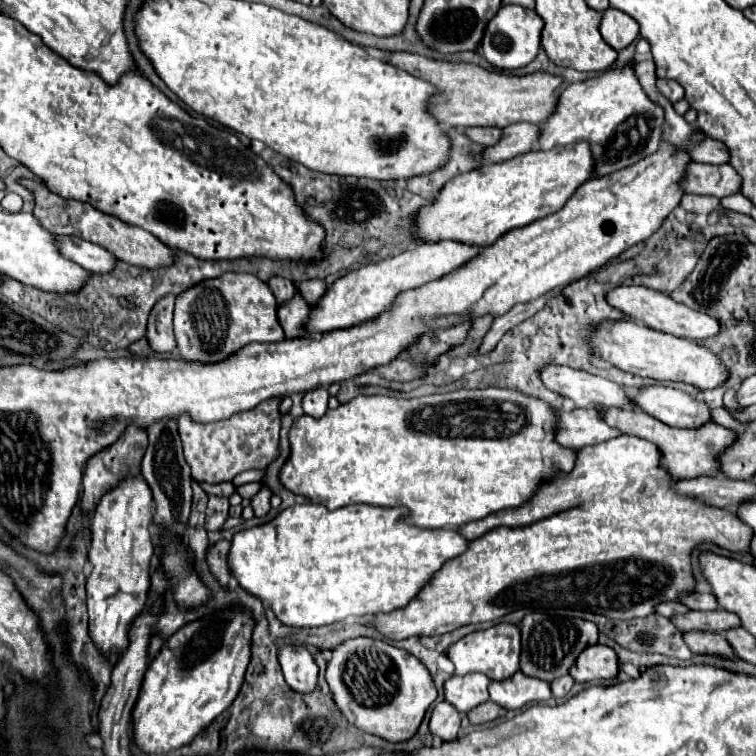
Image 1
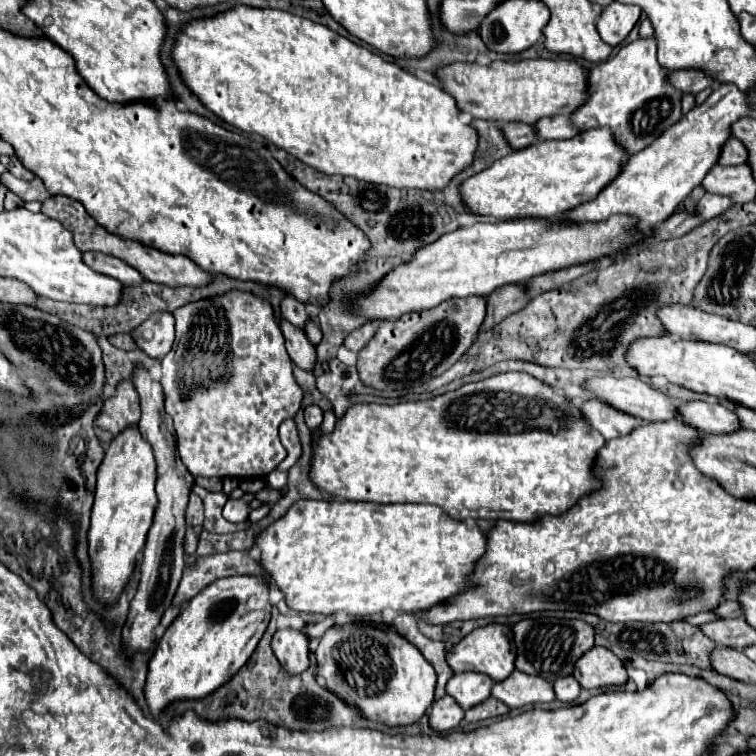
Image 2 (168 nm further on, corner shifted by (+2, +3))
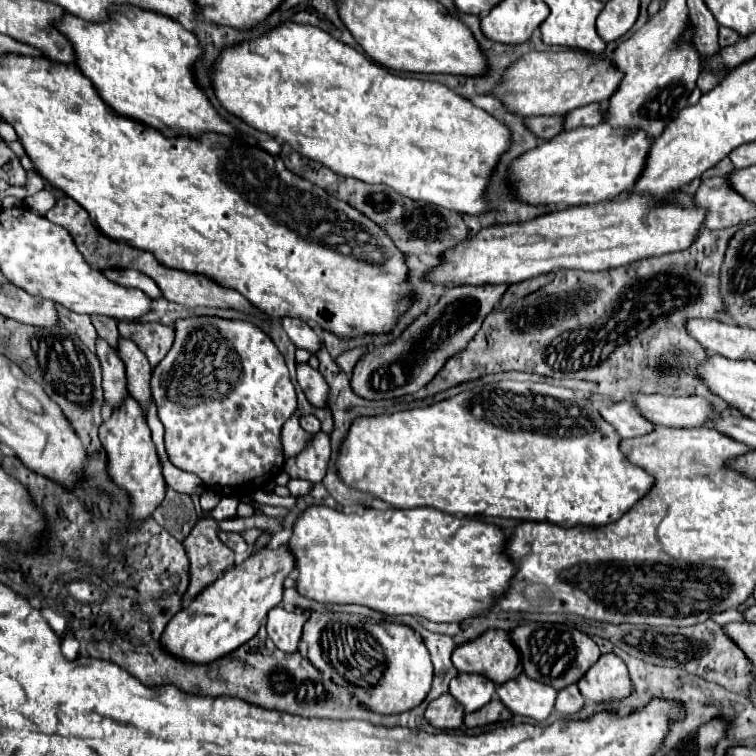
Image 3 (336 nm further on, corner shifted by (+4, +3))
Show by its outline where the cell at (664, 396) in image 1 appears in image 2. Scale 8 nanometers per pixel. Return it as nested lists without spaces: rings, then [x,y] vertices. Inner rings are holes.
[[[707,401],[685,403],[681,405],[681,419],[699,431],[703,429],[703,433],[727,435],[741,429],[739,417],[719,403],[707,403]]]

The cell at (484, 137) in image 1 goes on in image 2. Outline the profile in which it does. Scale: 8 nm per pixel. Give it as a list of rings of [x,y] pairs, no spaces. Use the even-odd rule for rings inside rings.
[[[505,123],[503,127],[503,133],[509,141],[509,145],[513,149],[523,149],[527,145],[531,145],[535,141],[535,125],[529,125],[529,123]]]

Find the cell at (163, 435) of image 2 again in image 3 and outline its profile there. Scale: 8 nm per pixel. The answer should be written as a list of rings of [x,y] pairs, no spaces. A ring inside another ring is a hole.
[[[119,339],[119,357],[125,363],[127,369],[127,389],[129,395],[141,405],[143,413],[147,415],[147,409],[153,401],[151,397],[151,365],[145,357],[145,353],[141,353],[137,349],[137,345],[133,345],[133,341],[129,339]]]

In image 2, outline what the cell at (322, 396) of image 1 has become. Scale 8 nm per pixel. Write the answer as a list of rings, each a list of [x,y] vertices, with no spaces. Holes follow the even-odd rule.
[[[309,405],[305,409],[305,423],[307,423],[307,427],[311,431],[315,431],[321,425],[321,421],[323,421],[323,411],[317,405]]]

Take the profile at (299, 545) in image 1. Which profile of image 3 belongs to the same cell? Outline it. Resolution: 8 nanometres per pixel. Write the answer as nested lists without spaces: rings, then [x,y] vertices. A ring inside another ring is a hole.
[[[311,505],[307,507],[293,525],[293,535],[287,543],[287,549],[293,553],[295,557],[295,565],[297,565],[297,591],[301,597],[305,599],[313,599],[317,603],[325,603],[325,605],[365,605],[373,611],[385,613],[385,615],[419,615],[425,617],[429,621],[437,621],[437,623],[451,623],[451,621],[461,621],[473,615],[479,615],[487,609],[491,609],[493,599],[499,597],[507,587],[509,581],[515,573],[513,563],[509,561],[509,557],[503,555],[503,545],[505,545],[505,537],[501,533],[501,529],[497,525],[491,523],[483,523],[477,519],[467,519],[467,517],[455,517],[455,515],[447,515],[435,507],[413,507],[413,509],[393,509],[391,513],[381,511],[381,509],[373,509],[373,507],[365,507],[361,513],[343,513],[325,505]]]

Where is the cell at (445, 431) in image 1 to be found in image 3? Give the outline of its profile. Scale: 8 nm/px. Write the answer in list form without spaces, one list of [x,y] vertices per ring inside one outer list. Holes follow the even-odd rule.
[[[507,381],[507,387],[501,383],[489,383],[487,387],[479,385],[475,389],[461,391],[455,397],[449,397],[445,401],[421,409],[399,411],[393,415],[357,417],[351,423],[345,441],[341,443],[339,457],[337,457],[337,475],[347,487],[369,493],[393,507],[437,507],[445,513],[465,515],[465,517],[509,517],[519,521],[549,521],[559,527],[575,527],[575,525],[599,527],[617,521],[653,485],[653,479],[641,467],[635,467],[625,461],[625,457],[619,453],[619,441],[621,439],[617,437],[617,433],[613,433],[611,425],[599,415],[593,403],[571,389],[549,385],[549,383],[535,383],[535,381]]]

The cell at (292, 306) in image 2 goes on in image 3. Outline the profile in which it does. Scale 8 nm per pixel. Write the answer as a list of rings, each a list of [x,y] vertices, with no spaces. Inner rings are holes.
[[[283,317],[281,325],[285,329],[285,333],[289,335],[289,339],[303,349],[309,349],[311,353],[315,353],[319,349],[319,337],[313,329],[309,329],[309,325],[297,317]]]

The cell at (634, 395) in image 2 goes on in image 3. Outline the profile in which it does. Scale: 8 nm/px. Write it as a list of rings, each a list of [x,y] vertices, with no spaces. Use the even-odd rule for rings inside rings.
[[[635,393],[633,403],[639,413],[655,425],[669,427],[699,427],[709,425],[713,409],[701,397],[669,397],[669,395],[645,395]]]

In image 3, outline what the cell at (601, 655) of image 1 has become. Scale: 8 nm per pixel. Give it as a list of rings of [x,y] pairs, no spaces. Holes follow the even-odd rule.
[[[609,653],[601,655],[577,685],[587,701],[607,701],[627,697],[631,679],[627,673],[627,665],[617,655]]]

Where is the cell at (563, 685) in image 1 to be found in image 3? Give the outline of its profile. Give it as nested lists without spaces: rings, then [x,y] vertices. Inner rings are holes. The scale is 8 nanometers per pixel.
[[[567,685],[557,693],[555,709],[563,715],[571,715],[571,713],[577,713],[583,707],[583,703],[585,703],[585,699],[581,697],[577,685]]]

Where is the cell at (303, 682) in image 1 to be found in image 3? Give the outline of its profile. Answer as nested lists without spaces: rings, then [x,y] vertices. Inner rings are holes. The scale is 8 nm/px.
[[[281,605],[269,611],[267,635],[283,653],[295,653],[307,617],[303,613],[287,613]]]

